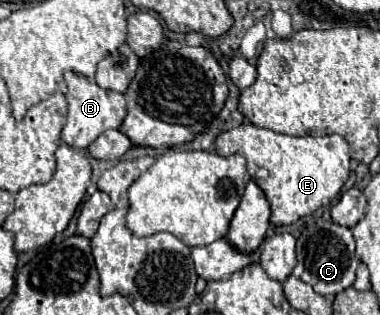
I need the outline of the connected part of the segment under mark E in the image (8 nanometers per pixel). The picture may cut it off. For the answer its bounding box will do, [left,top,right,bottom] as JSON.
[215,122,349,226]

